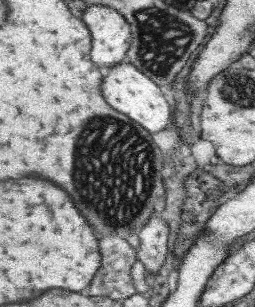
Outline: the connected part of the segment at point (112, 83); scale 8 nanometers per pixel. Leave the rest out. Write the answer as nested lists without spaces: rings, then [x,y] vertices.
[[[128,60],[124,61],[106,70],[105,79],[106,83],[102,85],[102,89],[106,91],[106,99],[114,109],[129,115],[132,120],[143,125],[152,134],[160,133],[170,127],[173,108],[168,97],[162,93],[163,88],[152,81],[148,75],[144,75],[135,65],[129,63]]]

